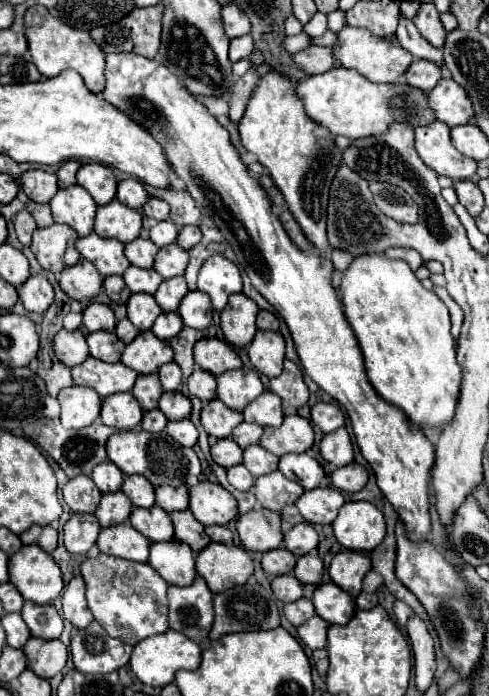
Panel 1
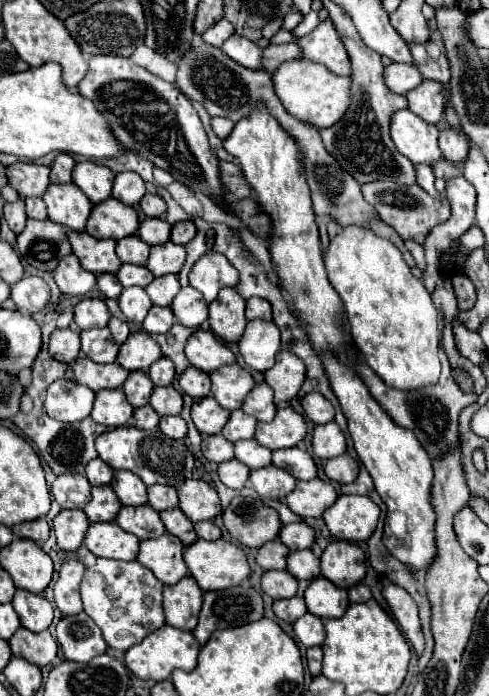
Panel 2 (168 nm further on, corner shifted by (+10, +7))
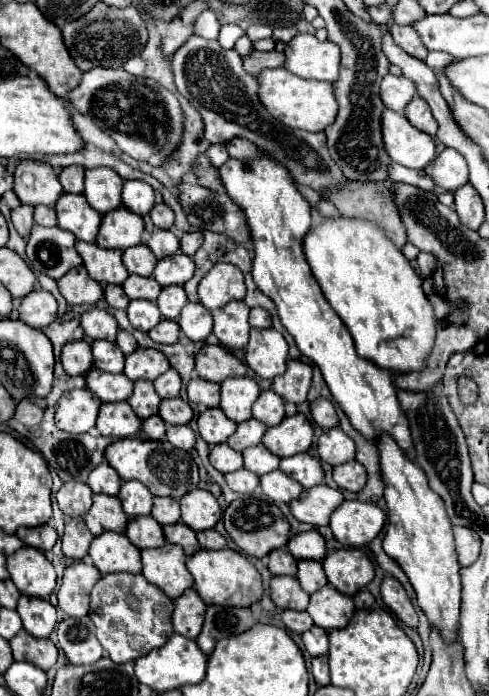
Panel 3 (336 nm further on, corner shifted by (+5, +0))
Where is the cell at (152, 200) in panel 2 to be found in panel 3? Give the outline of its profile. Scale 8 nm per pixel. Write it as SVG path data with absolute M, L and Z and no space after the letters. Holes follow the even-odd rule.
M156 204L150 210L150 218L152 218L154 226L162 228L162 230L168 230L174 224L174 212L166 204Z

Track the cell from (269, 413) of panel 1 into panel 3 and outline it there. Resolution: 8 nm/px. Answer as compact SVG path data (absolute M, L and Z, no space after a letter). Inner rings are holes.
M274 390L260 392L258 400L252 406L252 416L266 426L278 426L284 418L284 400Z

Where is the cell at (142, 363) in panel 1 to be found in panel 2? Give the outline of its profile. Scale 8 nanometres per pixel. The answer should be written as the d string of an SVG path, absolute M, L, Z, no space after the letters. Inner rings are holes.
M145 331L131 333L129 339L121 345L117 363L125 367L127 371L147 371L153 361L161 359L161 347L157 347L157 341L153 341Z

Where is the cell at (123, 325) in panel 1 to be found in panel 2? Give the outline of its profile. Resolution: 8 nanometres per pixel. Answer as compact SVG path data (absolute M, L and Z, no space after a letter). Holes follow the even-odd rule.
M111 317L111 319L109 319L109 331L111 331L113 339L115 339L119 345L121 345L121 343L127 339L127 335L129 335L127 323L121 321L121 319L117 319L117 317Z

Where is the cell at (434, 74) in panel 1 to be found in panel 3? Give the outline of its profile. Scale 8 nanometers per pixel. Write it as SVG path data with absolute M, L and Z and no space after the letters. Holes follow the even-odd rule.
M388 74L384 80L382 80L382 86L380 86L380 98L384 102L386 108L394 110L394 112L402 112L406 108L406 104L414 98L416 94L416 88L414 88L414 82L410 82L408 78L404 76L392 76Z

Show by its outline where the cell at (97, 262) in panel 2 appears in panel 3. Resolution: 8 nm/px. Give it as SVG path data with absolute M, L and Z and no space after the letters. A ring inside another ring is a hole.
M76 242L76 250L84 260L84 266L92 280L106 284L122 284L130 274L126 266L122 264L122 252L120 250L106 250L98 244L90 242Z

